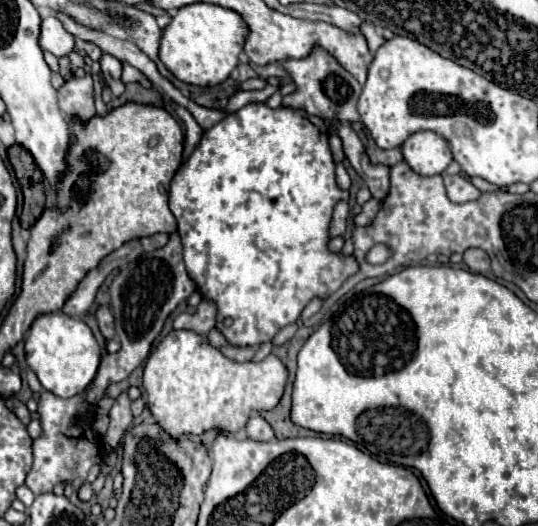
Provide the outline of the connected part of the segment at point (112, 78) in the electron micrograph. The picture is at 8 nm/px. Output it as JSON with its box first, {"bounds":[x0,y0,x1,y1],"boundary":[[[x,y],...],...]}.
{"bounds":[100,53,122,87],"boundary":[[[104,53],[104,55],[100,57],[100,65],[102,65],[104,79],[106,79],[108,83],[112,83],[112,87],[114,87],[114,85],[120,85],[122,61],[120,61],[120,59],[116,59],[114,55],[108,55],[108,53]]]}

